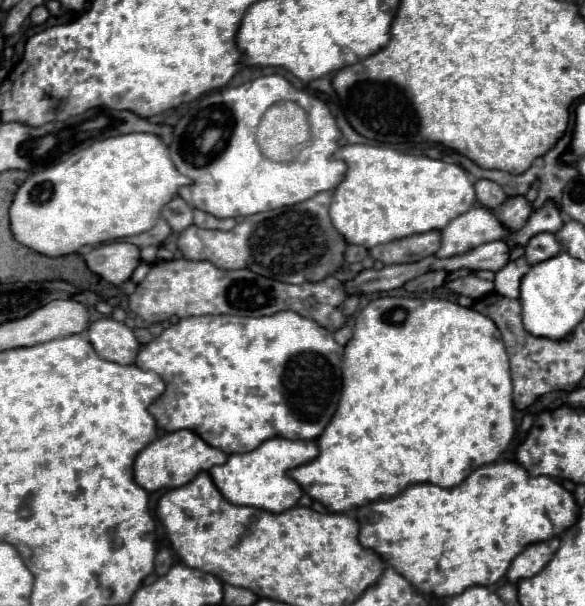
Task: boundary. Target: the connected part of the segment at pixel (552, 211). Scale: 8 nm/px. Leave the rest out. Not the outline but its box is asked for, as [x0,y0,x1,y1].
[506,200,564,246]

